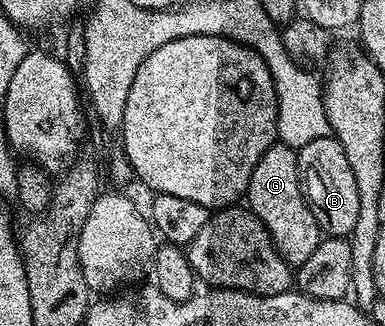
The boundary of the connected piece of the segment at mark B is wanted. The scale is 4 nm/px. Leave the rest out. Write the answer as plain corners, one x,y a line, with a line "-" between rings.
330,136
303,144
297,150
297,167
301,191
322,235
335,238
352,235
355,220
359,220
359,184
355,180
355,172
351,172
347,152
343,152
339,140

